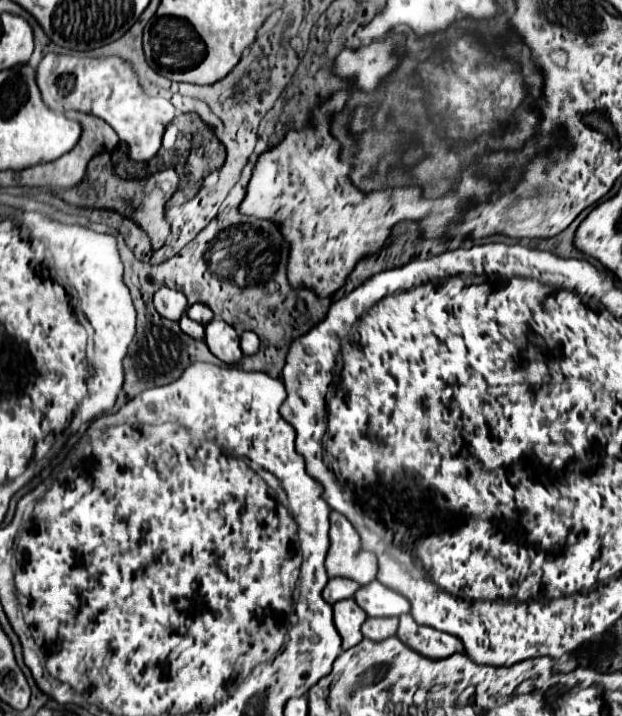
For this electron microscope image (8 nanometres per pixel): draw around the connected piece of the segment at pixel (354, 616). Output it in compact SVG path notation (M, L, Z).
M342 599L342 603L334 603L334 623L342 637L342 649L350 649L362 641L360 625L366 621L366 613L358 607L354 599Z

